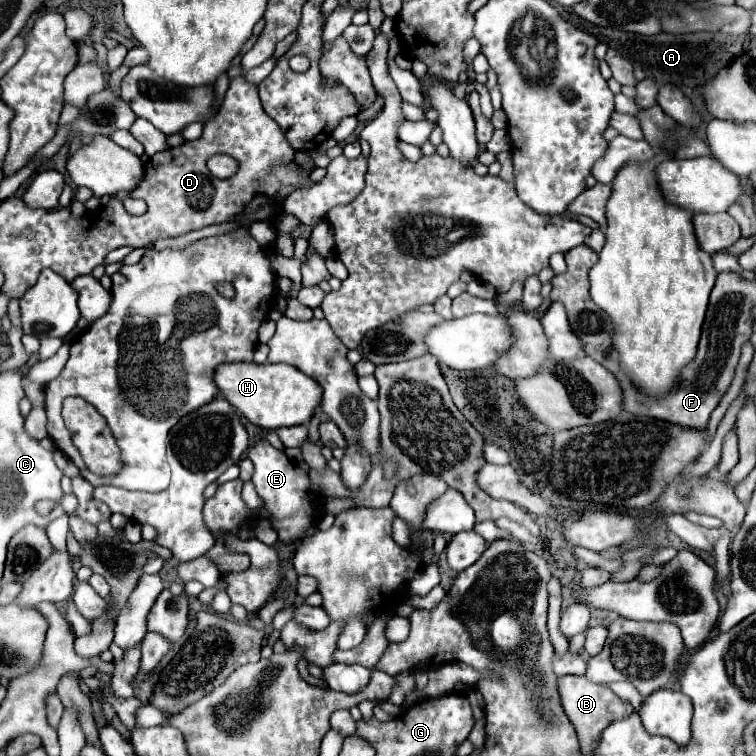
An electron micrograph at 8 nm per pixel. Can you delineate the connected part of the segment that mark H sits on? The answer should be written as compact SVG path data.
M224 364L216 370L216 386L242 416L266 430L308 424L322 402L320 384L288 364Z

